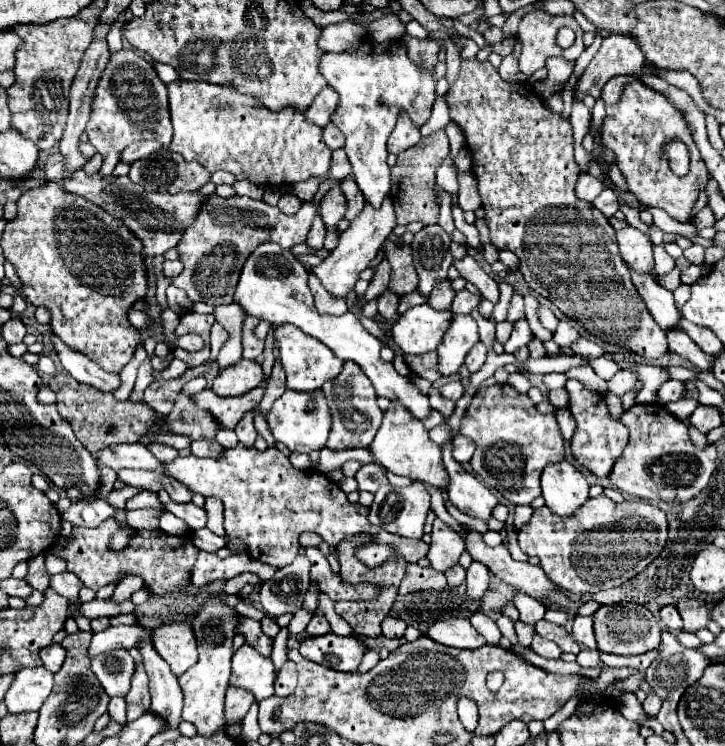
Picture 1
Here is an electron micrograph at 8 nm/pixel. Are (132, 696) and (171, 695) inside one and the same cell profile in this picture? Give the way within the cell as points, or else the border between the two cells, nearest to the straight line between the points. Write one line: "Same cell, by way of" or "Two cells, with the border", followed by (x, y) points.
Two cells, with the border (142, 664), (144, 667), (144, 672), (147, 672), (148, 675), (148, 684), (151, 696), (150, 707), (148, 708)

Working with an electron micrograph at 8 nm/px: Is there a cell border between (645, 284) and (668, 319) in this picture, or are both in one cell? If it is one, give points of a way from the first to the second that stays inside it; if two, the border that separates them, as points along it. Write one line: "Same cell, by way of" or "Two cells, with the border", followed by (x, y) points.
Same cell, by way of (664, 300)

